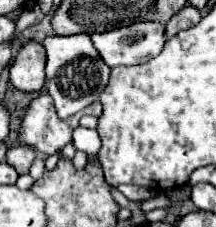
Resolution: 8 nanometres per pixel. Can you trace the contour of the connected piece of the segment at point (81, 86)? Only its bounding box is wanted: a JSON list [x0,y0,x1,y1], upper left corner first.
[42,34,110,118]

